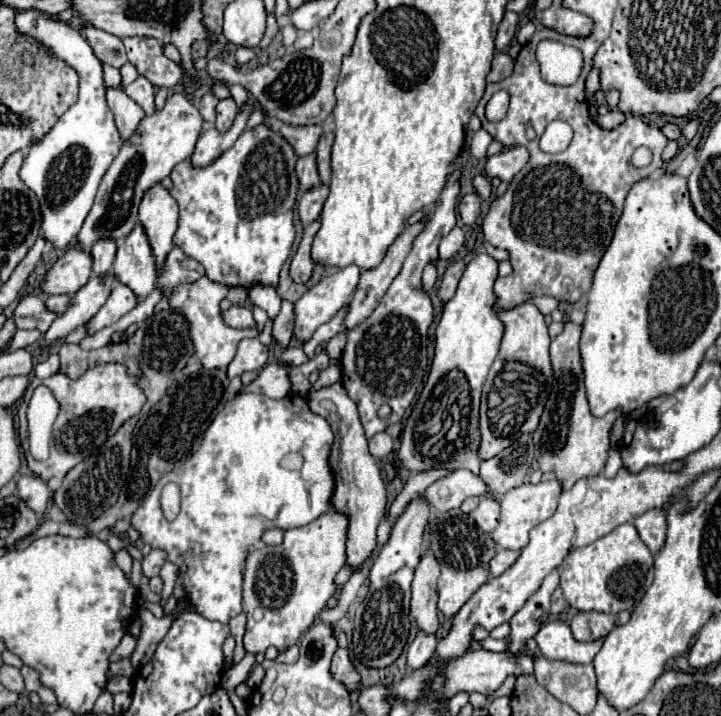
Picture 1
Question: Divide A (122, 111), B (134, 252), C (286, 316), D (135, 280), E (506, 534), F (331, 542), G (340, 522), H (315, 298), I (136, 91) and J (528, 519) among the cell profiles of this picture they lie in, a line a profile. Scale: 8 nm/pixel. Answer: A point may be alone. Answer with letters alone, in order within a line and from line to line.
A
B D
C
E J
F G
H
I

